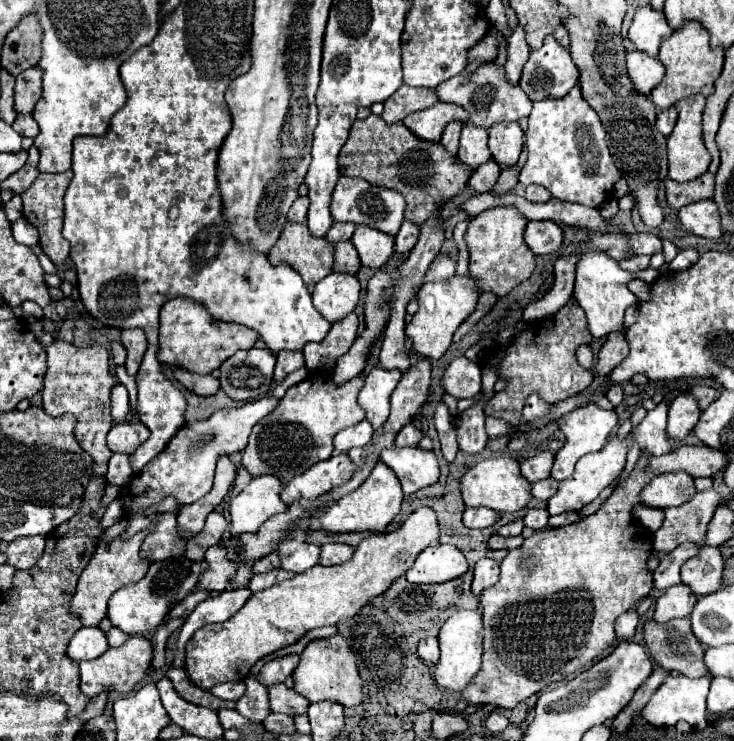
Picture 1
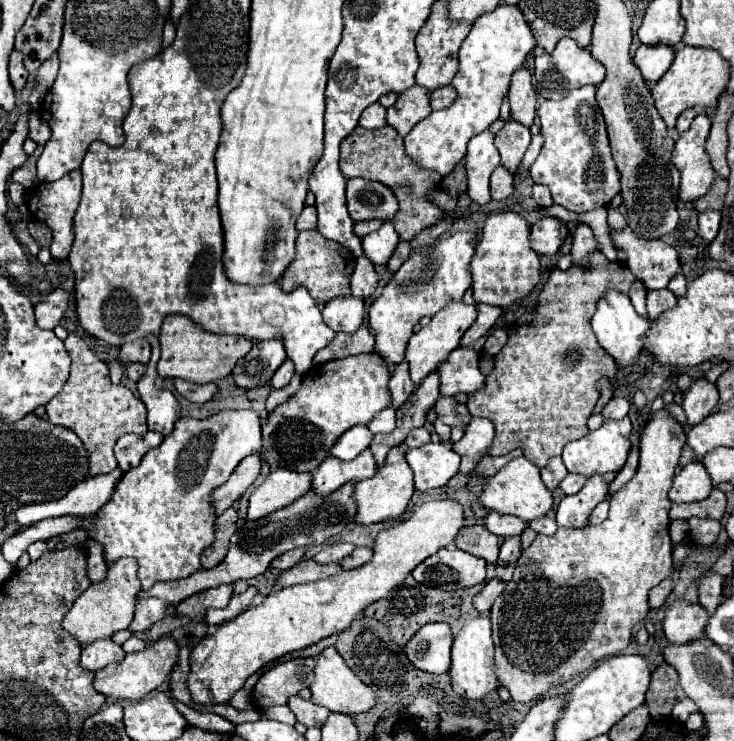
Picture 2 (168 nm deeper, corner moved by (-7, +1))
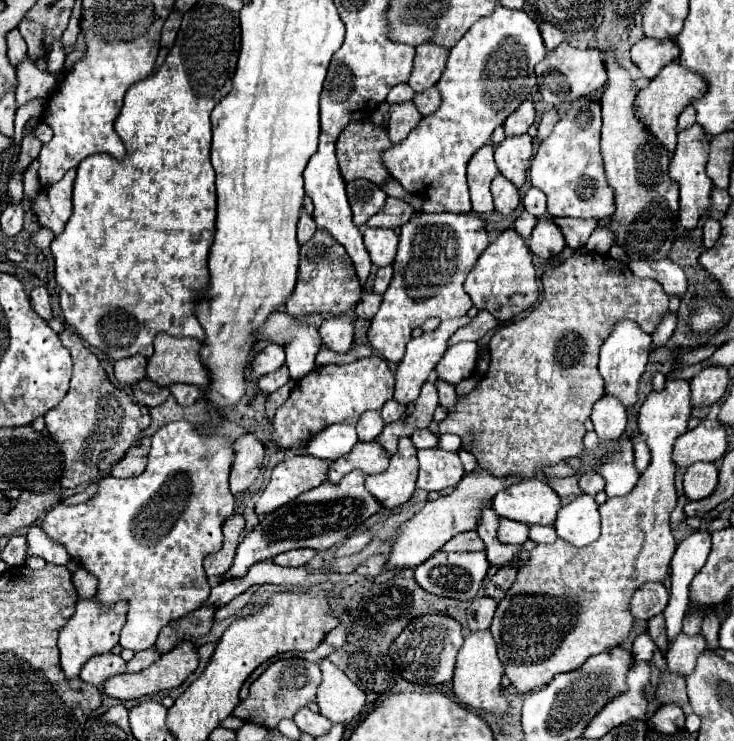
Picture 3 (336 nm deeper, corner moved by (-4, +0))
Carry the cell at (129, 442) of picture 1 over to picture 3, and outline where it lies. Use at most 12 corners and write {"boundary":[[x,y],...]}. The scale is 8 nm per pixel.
{"boundary":[[150,436],[130,446],[112,468],[112,476],[130,478],[146,468]]}

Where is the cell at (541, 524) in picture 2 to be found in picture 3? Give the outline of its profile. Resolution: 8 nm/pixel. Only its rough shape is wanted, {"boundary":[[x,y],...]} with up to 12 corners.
{"boundary":[[532,526],[530,540],[554,542],[554,526]]}

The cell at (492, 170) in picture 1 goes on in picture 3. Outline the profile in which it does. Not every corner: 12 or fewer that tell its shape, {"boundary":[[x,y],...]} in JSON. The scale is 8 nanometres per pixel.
{"boundary":[[502,174],[492,180],[494,206],[512,214],[520,204],[518,188]]}

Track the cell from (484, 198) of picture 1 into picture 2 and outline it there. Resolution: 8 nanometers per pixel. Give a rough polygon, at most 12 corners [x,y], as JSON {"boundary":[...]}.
{"boundary":[[611,231],[627,267],[647,289],[681,273],[675,247]]}

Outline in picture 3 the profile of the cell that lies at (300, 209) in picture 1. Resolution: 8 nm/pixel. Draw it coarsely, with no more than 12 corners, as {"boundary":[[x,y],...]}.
{"boundary":[[302,214],[298,220],[298,242],[304,244],[316,232],[314,218]]}

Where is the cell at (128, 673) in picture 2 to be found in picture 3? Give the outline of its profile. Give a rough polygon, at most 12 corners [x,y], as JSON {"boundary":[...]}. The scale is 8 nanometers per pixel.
{"boundary":[[184,640],[140,672],[104,682],[102,692],[136,700],[180,686],[198,666]]}

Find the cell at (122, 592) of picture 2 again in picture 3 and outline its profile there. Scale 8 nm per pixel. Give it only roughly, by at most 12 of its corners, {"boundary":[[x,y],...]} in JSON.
{"boundary":[[78,600],[60,630],[60,664],[78,676],[84,662],[118,644],[128,604]]}

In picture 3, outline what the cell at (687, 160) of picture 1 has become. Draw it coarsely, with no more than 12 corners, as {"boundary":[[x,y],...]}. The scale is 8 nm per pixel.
{"boundary":[[694,124],[678,134],[670,178],[680,184],[680,224],[696,228],[710,206],[710,136]]}

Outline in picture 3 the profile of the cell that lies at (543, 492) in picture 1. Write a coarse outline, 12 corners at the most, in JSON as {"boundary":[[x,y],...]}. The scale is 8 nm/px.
{"boundary":[[594,472],[578,478],[584,494],[596,496],[604,490],[604,478]]}

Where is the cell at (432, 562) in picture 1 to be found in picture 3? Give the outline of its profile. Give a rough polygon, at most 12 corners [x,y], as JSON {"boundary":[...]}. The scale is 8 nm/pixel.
{"boundary":[[436,552],[414,568],[438,596],[472,600],[488,572],[484,552]]}

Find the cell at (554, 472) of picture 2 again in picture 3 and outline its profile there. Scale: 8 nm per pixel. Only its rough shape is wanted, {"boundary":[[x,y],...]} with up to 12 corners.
{"boundary":[[552,476],[550,486],[560,498],[578,496],[576,476]]}

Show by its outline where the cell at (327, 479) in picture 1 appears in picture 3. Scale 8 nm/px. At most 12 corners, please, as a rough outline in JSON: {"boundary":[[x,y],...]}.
{"boundary":[[358,442],[328,468],[328,482],[352,470],[378,474],[388,454],[378,442]]}

